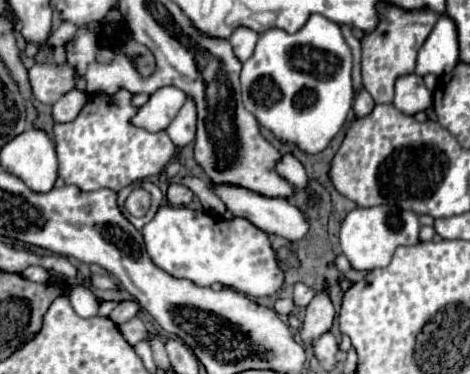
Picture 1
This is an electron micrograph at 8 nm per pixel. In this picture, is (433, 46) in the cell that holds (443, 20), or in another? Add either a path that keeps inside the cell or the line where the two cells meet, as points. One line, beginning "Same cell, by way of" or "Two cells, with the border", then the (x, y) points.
Same cell, by way of (443, 36)

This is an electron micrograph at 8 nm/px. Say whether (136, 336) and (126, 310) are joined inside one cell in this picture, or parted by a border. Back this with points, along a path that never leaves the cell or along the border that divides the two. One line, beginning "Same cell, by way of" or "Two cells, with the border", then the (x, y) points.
Two cells, with the border (118, 326), (126, 323), (126, 321), (129, 321), (130, 319), (133, 319), (136, 316)

